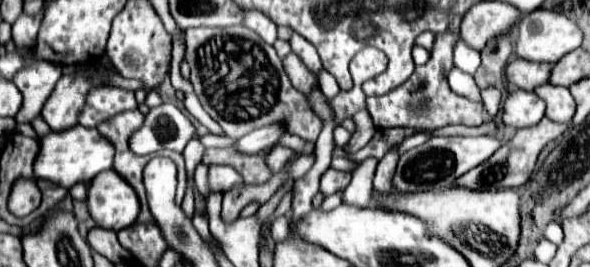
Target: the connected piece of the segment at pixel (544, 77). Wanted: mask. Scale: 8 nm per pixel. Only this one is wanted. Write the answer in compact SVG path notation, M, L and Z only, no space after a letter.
M515 59L507 65L507 79L523 89L523 91L533 91L539 85L549 83L551 77L551 63L533 63L533 61L525 61L525 59Z

